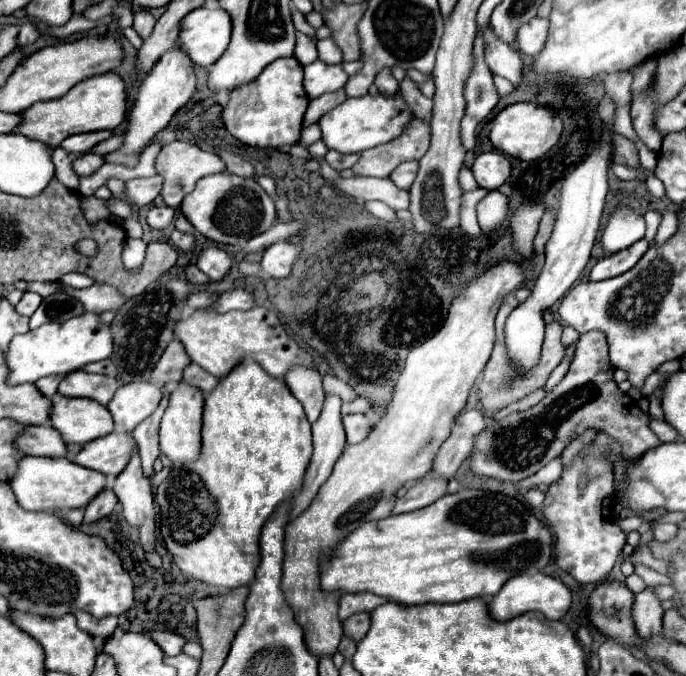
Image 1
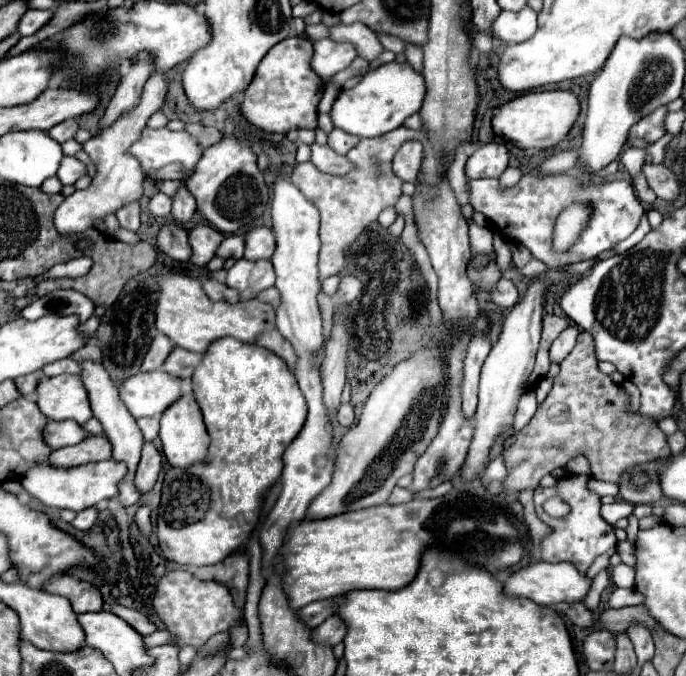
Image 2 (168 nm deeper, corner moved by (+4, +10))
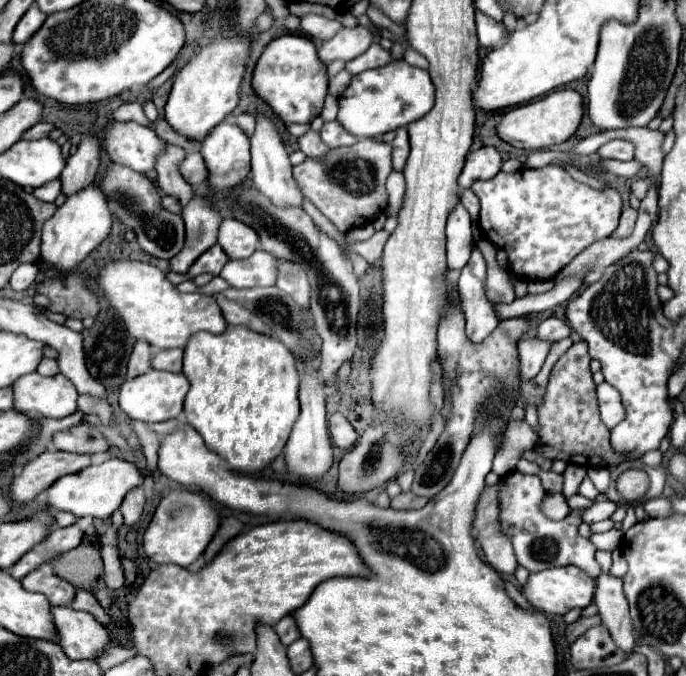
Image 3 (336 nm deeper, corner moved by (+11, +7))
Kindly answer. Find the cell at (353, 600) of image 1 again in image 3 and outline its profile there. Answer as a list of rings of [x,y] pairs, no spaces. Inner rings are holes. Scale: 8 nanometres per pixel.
[[[292,615],[284,617],[274,629],[276,629],[276,633],[280,635],[280,641],[282,641],[284,645],[290,645],[290,643],[294,643],[296,639],[300,639],[300,631],[298,631],[296,619],[294,619]]]

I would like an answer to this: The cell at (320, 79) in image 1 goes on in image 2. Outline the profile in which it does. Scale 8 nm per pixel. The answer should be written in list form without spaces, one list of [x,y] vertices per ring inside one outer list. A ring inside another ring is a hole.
[[[323,38],[313,42],[313,48],[315,54],[311,66],[323,80],[341,72],[357,58],[357,50],[349,42],[333,42],[331,38]]]

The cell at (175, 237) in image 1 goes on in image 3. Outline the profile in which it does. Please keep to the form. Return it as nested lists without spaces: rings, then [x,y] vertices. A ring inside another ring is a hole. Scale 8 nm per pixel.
[[[168,145],[166,153],[156,161],[156,173],[158,173],[158,187],[164,195],[176,197],[180,201],[180,205],[188,205],[188,201],[194,197],[194,189],[192,185],[188,185],[184,181],[184,177],[178,173],[178,163],[184,159],[186,151],[176,147],[176,145]]]

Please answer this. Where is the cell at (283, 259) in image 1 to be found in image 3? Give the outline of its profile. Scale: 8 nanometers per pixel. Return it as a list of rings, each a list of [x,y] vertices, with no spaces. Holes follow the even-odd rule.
[[[224,219],[218,233],[218,243],[222,249],[230,255],[250,255],[252,251],[260,249],[260,239],[256,235],[256,229],[250,225],[244,225],[236,219]]]

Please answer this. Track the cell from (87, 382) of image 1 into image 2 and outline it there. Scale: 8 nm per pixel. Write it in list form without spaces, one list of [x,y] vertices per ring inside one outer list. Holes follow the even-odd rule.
[[[63,358],[63,360],[55,360],[51,364],[47,364],[43,368],[45,376],[59,376],[59,374],[79,374],[79,362],[71,360],[71,358]]]

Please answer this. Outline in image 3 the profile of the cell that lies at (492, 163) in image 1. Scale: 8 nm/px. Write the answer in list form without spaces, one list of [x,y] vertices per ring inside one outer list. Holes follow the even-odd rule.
[[[480,147],[466,155],[466,165],[458,177],[458,187],[468,189],[478,179],[492,179],[500,173],[502,157],[494,147]]]

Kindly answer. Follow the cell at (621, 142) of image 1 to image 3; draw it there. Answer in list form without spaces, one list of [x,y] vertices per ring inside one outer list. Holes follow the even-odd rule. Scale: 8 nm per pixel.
[[[634,207],[624,209],[624,213],[622,213],[622,217],[620,217],[620,225],[618,225],[614,237],[628,237],[628,235],[632,233],[632,229],[634,229],[636,215],[638,215],[638,211],[636,211]]]

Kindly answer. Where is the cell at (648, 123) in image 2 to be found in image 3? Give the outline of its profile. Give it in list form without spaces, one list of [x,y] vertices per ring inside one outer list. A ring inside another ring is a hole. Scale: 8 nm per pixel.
[[[612,139],[600,147],[598,155],[606,157],[606,159],[630,161],[630,159],[634,159],[634,145],[630,141],[624,141],[624,139]]]

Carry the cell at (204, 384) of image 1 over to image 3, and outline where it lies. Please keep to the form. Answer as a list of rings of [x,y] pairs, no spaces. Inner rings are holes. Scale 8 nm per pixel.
[[[172,349],[172,351],[158,351],[152,359],[152,367],[154,369],[164,369],[164,371],[174,371],[180,373],[182,371],[182,349]]]

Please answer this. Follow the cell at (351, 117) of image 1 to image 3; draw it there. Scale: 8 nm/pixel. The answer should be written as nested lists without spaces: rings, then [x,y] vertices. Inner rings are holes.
[[[400,59],[400,61],[392,61],[390,65],[368,69],[360,75],[354,75],[350,85],[346,87],[346,91],[338,97],[338,107],[340,107],[338,121],[354,137],[382,137],[388,131],[406,127],[408,123],[420,119],[422,115],[426,115],[432,109],[432,105],[434,105],[434,85],[430,81],[428,71],[420,69],[420,67],[412,67],[404,59]]]

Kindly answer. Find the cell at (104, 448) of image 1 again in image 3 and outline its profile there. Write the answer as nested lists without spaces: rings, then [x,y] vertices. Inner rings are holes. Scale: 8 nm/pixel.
[[[44,451],[32,459],[10,485],[10,499],[26,503],[40,495],[48,485],[68,473],[82,471],[92,463],[90,455],[76,455],[66,451]]]

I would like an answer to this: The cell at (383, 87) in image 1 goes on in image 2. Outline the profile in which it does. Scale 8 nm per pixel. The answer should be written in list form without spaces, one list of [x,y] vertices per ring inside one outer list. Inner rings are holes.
[[[355,22],[355,24],[349,24],[349,26],[347,24],[335,24],[335,26],[329,28],[329,38],[335,40],[335,42],[355,44],[359,56],[367,58],[369,62],[373,62],[383,52],[383,46],[377,40],[375,32],[361,22]]]

